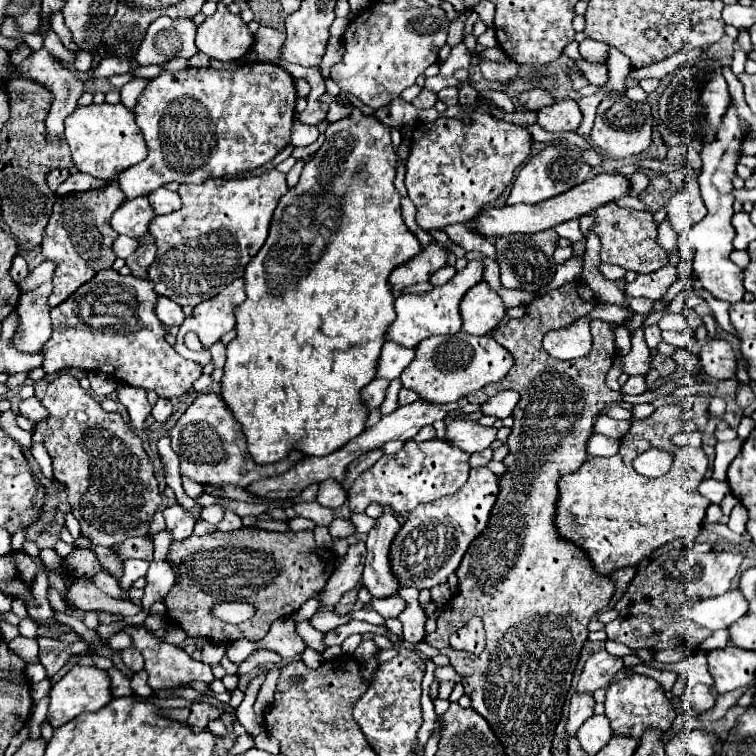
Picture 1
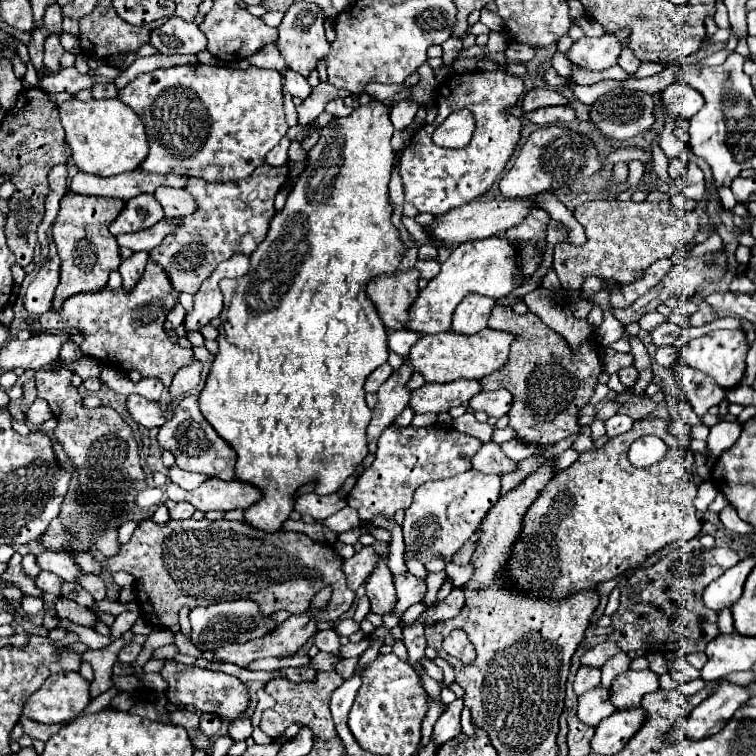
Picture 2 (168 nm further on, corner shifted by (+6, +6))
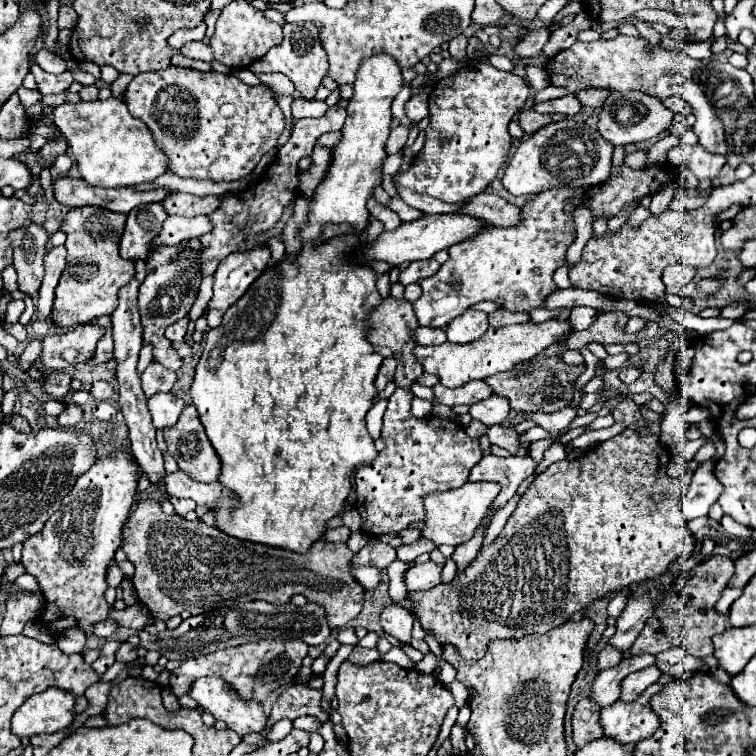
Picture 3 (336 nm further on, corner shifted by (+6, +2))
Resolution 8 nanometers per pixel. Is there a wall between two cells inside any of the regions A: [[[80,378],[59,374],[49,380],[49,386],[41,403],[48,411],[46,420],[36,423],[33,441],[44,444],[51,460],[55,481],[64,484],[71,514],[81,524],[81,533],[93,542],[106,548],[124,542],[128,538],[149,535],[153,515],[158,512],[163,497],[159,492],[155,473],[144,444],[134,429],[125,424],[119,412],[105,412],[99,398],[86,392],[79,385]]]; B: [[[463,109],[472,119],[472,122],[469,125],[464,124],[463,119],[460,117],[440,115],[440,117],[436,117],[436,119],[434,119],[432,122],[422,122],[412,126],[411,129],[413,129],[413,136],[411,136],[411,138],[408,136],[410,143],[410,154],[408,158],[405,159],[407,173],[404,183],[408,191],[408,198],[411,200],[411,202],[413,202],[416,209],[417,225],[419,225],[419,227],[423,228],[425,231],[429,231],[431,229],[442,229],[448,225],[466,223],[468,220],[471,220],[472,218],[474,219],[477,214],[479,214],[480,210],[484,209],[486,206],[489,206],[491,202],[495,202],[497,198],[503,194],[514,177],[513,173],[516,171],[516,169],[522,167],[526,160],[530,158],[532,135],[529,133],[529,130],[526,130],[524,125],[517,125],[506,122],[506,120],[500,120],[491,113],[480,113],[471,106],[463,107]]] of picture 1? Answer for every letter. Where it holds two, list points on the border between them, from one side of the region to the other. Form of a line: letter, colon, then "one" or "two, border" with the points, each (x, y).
A: one
B: one

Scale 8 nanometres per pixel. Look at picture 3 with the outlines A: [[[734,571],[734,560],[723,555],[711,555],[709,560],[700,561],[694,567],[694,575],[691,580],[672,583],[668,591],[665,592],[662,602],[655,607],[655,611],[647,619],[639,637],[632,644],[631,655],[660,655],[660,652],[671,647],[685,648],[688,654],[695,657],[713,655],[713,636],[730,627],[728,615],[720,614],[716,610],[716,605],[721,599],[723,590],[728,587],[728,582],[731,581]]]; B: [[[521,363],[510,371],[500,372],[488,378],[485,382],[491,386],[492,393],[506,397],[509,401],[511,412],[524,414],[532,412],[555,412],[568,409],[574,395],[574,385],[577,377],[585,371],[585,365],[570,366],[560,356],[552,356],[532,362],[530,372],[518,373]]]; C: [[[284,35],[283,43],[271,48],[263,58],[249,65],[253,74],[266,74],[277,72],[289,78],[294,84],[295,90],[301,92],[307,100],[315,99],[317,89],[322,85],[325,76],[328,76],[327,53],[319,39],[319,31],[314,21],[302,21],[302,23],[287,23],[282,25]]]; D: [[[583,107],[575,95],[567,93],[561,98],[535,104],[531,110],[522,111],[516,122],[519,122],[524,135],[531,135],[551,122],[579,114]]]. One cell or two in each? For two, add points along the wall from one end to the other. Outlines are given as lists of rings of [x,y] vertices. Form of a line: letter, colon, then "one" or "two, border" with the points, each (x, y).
A: one
B: one
C: one
D: two, border (532, 108), (541, 113), (558, 112), (566, 116)

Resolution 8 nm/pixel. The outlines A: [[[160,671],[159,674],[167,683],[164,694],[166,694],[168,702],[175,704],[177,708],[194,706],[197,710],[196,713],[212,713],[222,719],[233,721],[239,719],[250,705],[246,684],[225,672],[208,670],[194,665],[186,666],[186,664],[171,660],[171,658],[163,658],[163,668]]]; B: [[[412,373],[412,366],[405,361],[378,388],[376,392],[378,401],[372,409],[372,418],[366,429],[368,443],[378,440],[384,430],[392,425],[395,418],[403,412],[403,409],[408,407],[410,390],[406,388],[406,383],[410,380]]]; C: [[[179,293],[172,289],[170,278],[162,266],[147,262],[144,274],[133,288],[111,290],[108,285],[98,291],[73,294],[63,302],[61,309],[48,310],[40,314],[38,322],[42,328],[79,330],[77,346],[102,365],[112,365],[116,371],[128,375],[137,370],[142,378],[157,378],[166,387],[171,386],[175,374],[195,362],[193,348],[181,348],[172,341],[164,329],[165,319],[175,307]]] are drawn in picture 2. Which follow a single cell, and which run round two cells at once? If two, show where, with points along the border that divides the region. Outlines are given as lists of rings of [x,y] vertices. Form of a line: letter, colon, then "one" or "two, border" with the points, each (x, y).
A: one
B: one
C: one

